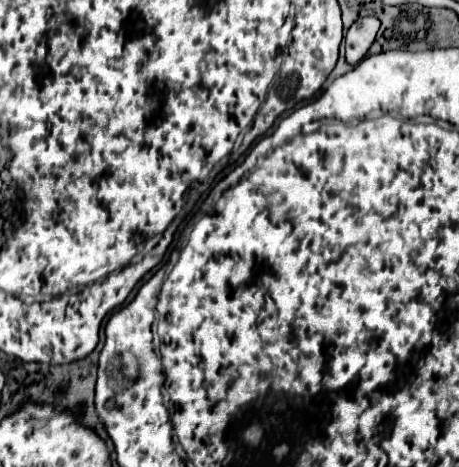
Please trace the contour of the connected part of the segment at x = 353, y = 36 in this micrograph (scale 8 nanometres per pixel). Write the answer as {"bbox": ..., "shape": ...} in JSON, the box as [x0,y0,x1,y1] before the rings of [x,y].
{"bbox":[344,17,380,65],"shape":[[[362,17],[352,23],[344,39],[346,41],[346,61],[350,65],[358,65],[364,59],[370,45],[374,43],[378,29],[380,29],[380,21],[376,17]]]}

